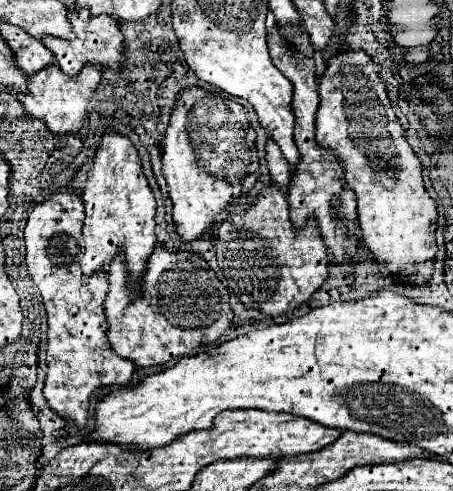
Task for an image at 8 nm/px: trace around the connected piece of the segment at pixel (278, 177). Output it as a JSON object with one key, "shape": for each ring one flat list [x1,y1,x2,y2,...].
{"shape":[[271,138,267,140,267,164,271,170,271,182,287,192,289,180,291,180,291,168,289,168,287,158,281,154,279,146]]}

